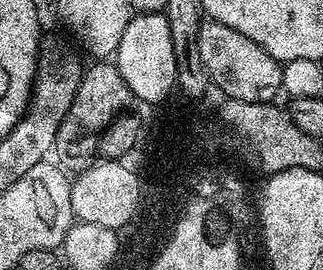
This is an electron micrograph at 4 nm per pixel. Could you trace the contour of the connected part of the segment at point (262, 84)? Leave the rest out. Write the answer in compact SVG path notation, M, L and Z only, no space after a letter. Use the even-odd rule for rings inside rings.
M212 20L202 21L199 28L199 58L203 60L203 68L209 74L210 83L217 86L233 98L234 103L238 102L264 102L272 103L276 94L282 93L281 81L283 72L282 63L271 56L255 40L247 40L243 32L235 32L235 28L227 28L227 24L214 22Z

